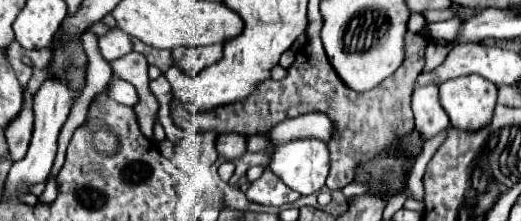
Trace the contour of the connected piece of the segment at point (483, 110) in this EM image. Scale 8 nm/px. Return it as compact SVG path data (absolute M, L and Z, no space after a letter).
M459 76L445 80L439 86L439 100L443 110L451 118L451 126L463 130L479 130L487 126L493 116L493 108L497 104L497 86L489 80L483 80L481 76Z

